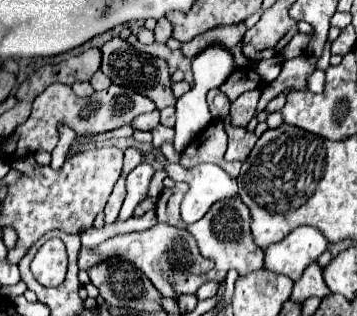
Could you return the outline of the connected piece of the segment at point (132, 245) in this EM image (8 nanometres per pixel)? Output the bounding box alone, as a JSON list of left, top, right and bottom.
[79,223,207,293]

